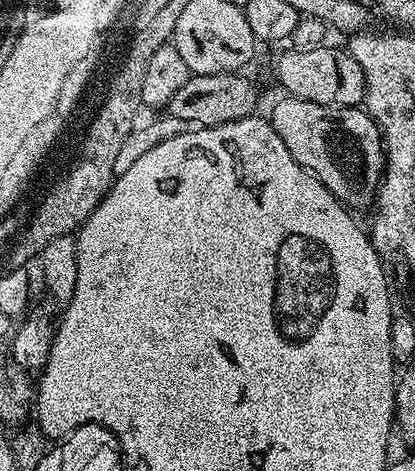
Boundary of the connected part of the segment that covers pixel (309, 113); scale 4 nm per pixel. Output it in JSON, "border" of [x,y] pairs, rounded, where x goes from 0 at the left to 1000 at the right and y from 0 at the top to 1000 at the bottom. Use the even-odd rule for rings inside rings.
{"border":[[[692,202],[677,208],[651,238],[651,255],[660,278],[670,278],[670,295],[689,304],[689,321],[699,321],[713,344],[764,376],[841,446],[894,437],[930,348],[906,255],[867,227],[747,219]]]}

